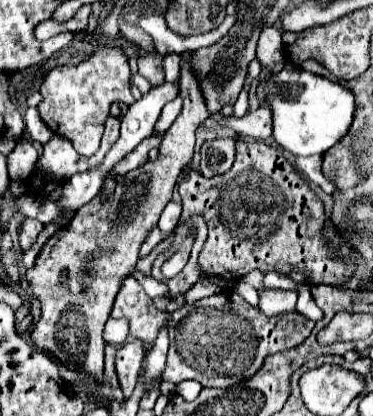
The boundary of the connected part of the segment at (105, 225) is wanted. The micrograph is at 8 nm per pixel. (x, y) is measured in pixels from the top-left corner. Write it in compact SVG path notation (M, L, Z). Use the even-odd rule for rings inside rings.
M193 51L181 55L179 89L183 95L183 109L175 123L165 131L157 161L147 161L143 167L125 175L115 175L117 187L113 195L103 197L99 191L87 205L83 205L71 223L47 239L35 265L27 269L25 275L33 295L41 301L41 319L31 331L35 347L55 355L65 355L71 369L79 369L79 373L87 373L95 379L103 377L103 325L109 319L121 281L133 273L141 243L157 225L167 201L171 201L181 169L187 161L191 163L195 131L211 115L203 101L203 93L199 93L195 71L189 65L191 55ZM63 269L69 273L65 283L61 281ZM73 337L83 337L83 341L75 341Z

